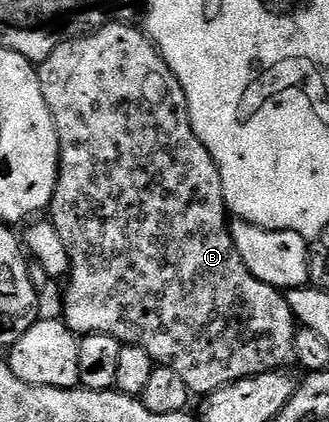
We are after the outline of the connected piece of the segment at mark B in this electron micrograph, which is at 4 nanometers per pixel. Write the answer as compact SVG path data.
M115 23L105 25L103 29L95 29L84 37L62 41L60 47L56 47L56 51L52 51L52 55L48 55L48 59L37 66L40 91L44 91L48 111L58 132L58 182L48 217L53 221L56 231L60 231L60 239L64 239L64 247L68 247L70 260L70 286L62 301L61 316L66 326L76 335L99 333L114 337L123 345L144 347L144 351L152 355L155 366L163 365L176 371L176 375L188 383L191 394L194 395L205 395L261 373L285 370L286 364L295 360L296 332L294 312L292 307L288 307L286 293L256 279L256 275L244 267L244 259L240 259L240 251L236 251L236 243L230 234L231 218L224 199L224 187L220 183L220 171L208 147L200 143L192 127L184 91L168 63L159 55L157 45L141 28L134 28L138 27L130 23Z

